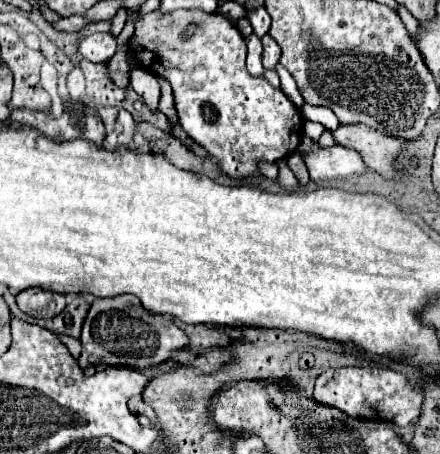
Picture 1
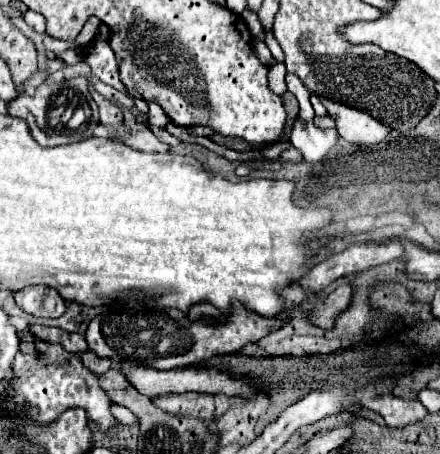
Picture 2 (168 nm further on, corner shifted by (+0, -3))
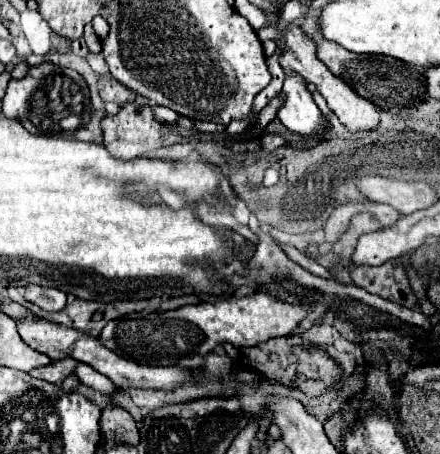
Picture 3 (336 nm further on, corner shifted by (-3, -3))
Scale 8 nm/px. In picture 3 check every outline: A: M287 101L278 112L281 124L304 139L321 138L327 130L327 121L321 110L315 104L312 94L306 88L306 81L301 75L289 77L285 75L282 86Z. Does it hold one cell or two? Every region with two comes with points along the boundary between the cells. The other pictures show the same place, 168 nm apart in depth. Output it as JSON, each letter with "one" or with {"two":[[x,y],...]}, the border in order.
{"A":"one"}

